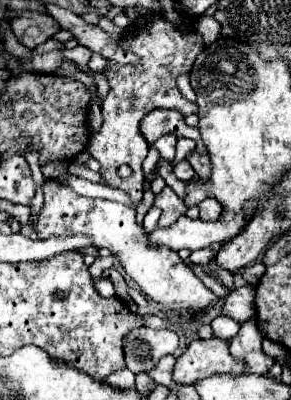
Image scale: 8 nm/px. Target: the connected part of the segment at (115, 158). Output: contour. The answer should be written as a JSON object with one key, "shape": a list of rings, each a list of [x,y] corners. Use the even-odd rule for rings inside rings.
{"shape":[[[157,19],[151,21],[145,29],[141,29],[137,35],[127,35],[123,41],[123,49],[131,49],[135,55],[143,57],[143,65],[137,67],[123,67],[123,65],[111,65],[103,73],[109,79],[111,93],[103,101],[103,125],[99,133],[91,137],[91,143],[87,151],[101,163],[99,175],[103,179],[103,185],[125,191],[135,205],[141,205],[143,201],[143,159],[147,157],[147,141],[139,133],[139,121],[145,113],[149,113],[155,107],[165,109],[177,109],[183,113],[183,117],[189,117],[197,113],[197,105],[189,103],[177,89],[177,77],[181,73],[189,73],[195,57],[203,49],[203,41],[199,33],[181,33],[171,21]],[[135,93],[135,99],[133,99]],[[121,165],[131,167],[131,177],[119,177],[117,169]]]}

